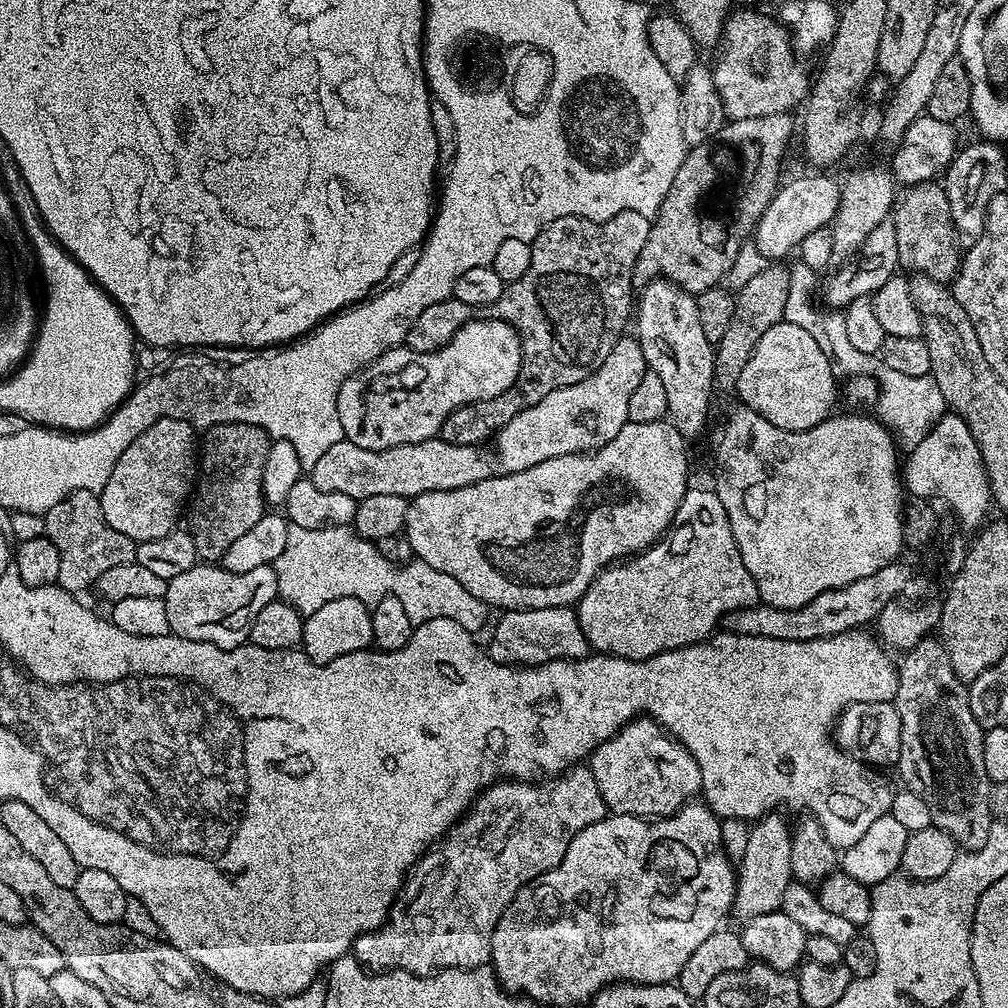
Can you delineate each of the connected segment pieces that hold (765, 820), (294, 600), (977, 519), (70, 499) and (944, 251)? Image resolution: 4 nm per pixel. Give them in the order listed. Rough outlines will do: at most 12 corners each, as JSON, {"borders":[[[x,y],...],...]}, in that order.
{"borders":[[[779,811],[750,827],[735,915],[775,912],[793,884],[793,829]],[[291,526],[277,597],[305,617],[393,595],[413,625],[479,633],[490,608],[415,558],[395,568],[351,527]],[[945,414],[902,464],[911,493],[941,500],[964,528],[993,503],[982,454]],[[72,492],[43,513],[56,584],[80,594],[136,563],[99,495]],[[943,183],[909,184],[891,217],[900,268],[947,285],[962,249]]]}

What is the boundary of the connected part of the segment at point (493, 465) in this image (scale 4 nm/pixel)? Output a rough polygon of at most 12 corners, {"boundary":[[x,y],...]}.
{"boundary":[[625,334],[574,386],[514,414],[488,446],[386,450],[343,439],[318,490],[411,498],[606,446],[648,363]]}

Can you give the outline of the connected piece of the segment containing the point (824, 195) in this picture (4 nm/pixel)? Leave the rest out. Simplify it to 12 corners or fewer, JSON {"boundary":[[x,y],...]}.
{"boundary":[[785,181],[756,223],[767,261],[799,249],[836,216],[841,185]]}

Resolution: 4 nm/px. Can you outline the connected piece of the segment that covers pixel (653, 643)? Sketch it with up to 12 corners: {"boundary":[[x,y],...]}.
{"boundary":[[692,486],[667,532],[575,609],[627,660],[759,603],[726,506]]}

